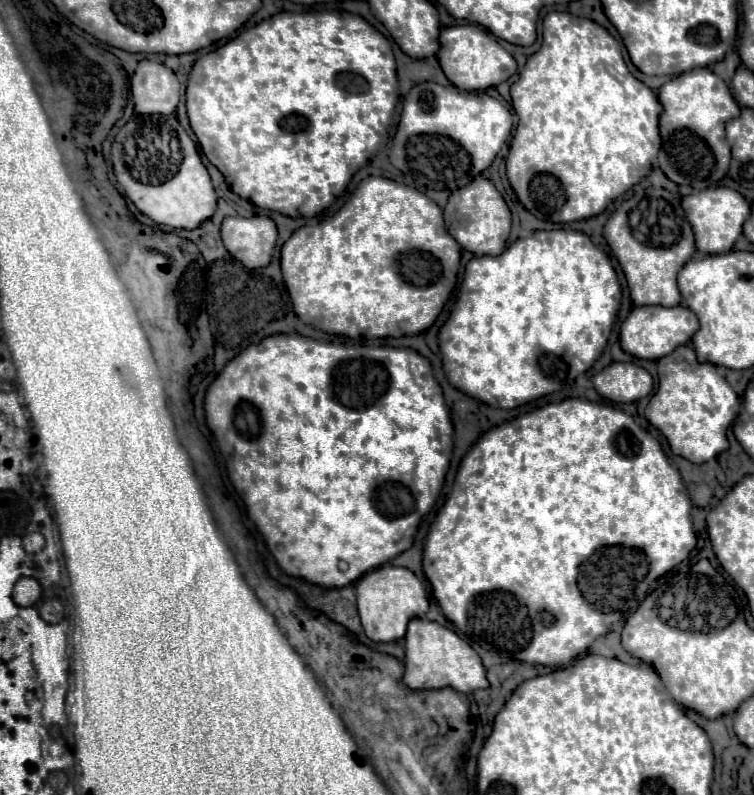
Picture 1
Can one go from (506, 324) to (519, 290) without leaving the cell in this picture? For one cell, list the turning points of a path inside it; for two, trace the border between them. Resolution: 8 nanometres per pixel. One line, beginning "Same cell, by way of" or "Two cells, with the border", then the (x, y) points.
Same cell, by way of (505, 303)

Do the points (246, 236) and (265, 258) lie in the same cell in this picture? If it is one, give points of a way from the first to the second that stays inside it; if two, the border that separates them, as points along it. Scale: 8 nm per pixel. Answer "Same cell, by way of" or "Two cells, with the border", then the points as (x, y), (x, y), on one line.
Same cell, by way of (256, 250)

